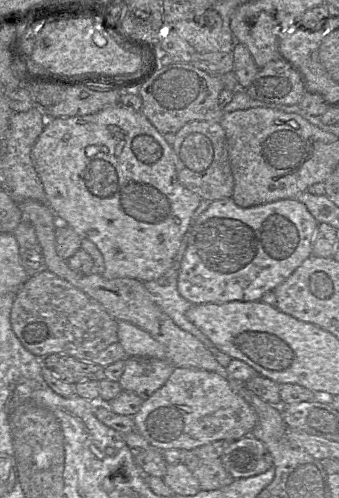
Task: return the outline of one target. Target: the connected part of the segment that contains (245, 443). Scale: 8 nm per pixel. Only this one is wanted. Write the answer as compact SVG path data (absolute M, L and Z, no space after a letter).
M251 435L231 441L224 449L221 461L234 480L264 473L273 466L267 447Z

